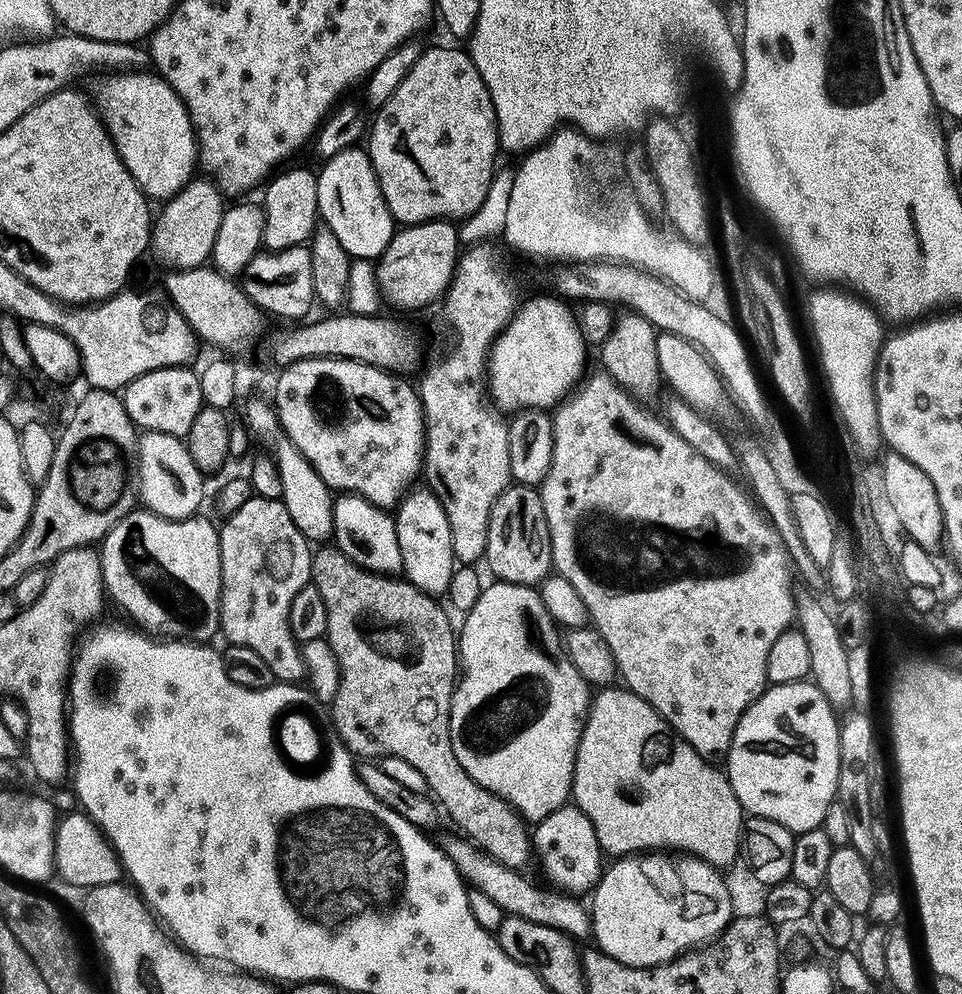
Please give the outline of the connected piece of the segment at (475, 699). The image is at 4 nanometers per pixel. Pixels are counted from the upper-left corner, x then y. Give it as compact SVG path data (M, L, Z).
M501 582L490 584L483 589L473 608L463 617L464 625L461 628L459 625L458 628L458 679L456 688L452 691L450 718L448 719L450 746L454 746L454 758L458 758L462 770L466 770L466 774L470 774L470 778L474 778L474 782L478 782L478 786L490 790L498 798L505 800L520 815L521 820L539 822L542 818L546 818L546 814L554 814L554 810L558 810L562 805L569 803L580 732L584 728L584 719L588 716L590 686L582 678L582 674L578 674L578 670L570 663L568 657L558 651L557 645L556 648L552 645L554 621L550 618L539 591L535 587L520 584Z

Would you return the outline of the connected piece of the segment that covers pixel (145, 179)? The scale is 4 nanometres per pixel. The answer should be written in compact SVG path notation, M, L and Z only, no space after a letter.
M121 70L97 80L90 96L126 170L149 201L169 200L188 185L198 168L196 130L186 106L159 74L148 70Z

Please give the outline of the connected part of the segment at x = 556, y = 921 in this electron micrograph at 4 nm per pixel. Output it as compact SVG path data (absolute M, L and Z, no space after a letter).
M450 836L444 842L441 841L442 851L455 864L455 868L465 883L489 895L498 906L503 908L505 915L526 918L527 921L534 921L536 925L550 926L552 929L567 933L578 942L586 939L589 941L593 937L591 911L585 903L583 905L578 901L581 899L559 890L537 888L524 877L521 871L507 867L496 857L481 851L465 837L456 836Z

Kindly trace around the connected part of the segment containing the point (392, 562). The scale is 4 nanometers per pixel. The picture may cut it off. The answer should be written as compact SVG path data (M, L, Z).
M349 492L335 497L333 541L340 552L351 561L380 575L395 575L402 569L400 546L395 517L383 508L376 507L366 498Z

